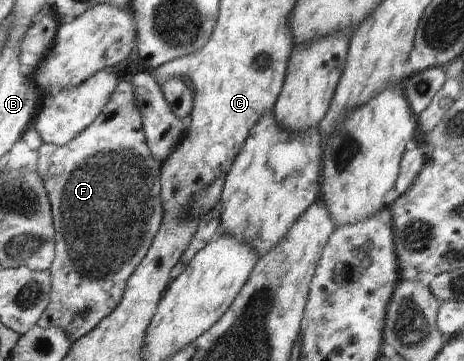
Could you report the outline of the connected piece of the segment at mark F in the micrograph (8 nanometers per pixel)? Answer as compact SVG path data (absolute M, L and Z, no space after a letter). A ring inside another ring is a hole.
M122 76L111 100L86 130L63 146L44 143L38 149L35 171L43 180L53 210L55 255L48 270L51 276L49 303L37 326L63 328L73 343L94 330L117 308L125 294L127 280L147 255L163 221L162 164L151 156L141 124L133 86Z

